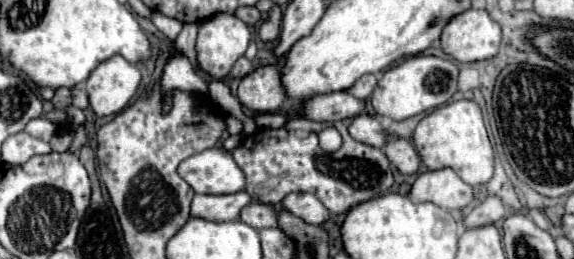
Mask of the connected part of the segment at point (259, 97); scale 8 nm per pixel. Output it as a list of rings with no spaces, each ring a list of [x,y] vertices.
[[[267,65],[245,75],[239,83],[237,97],[255,113],[273,113],[283,107],[287,93],[281,83],[281,67]]]

